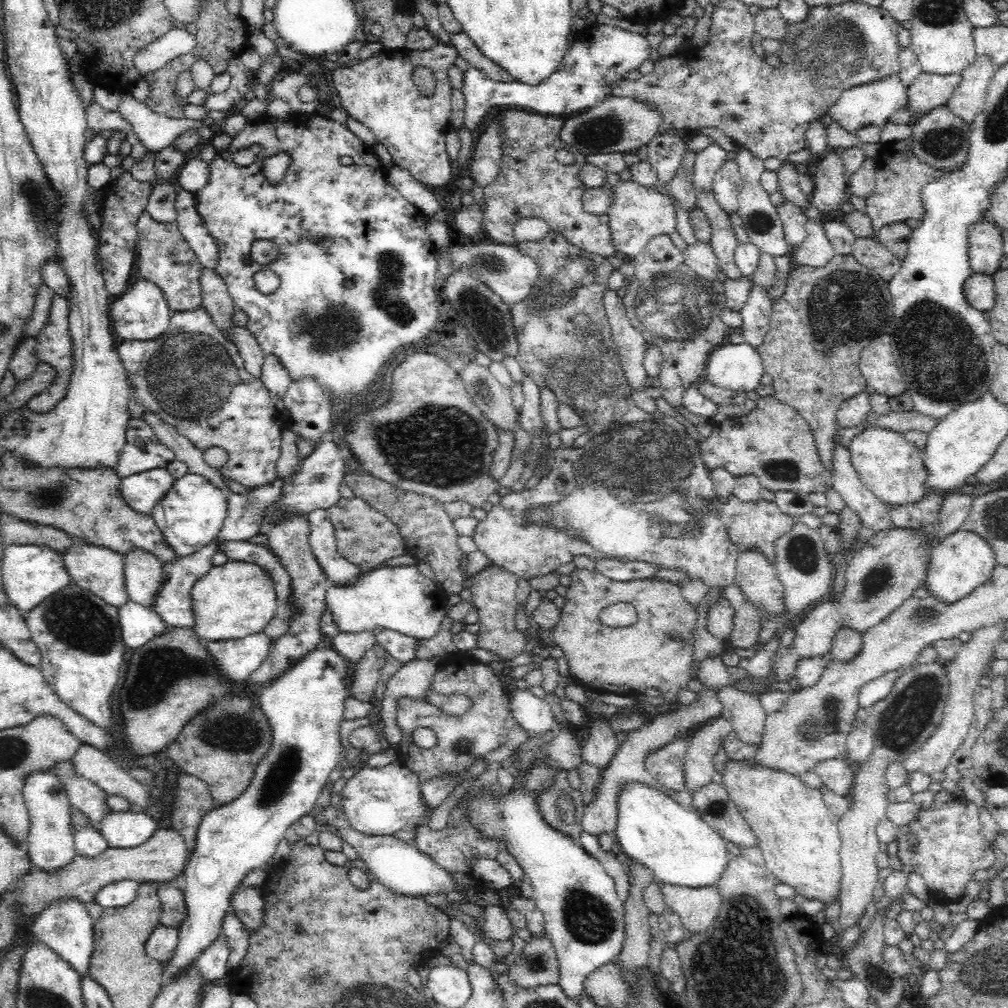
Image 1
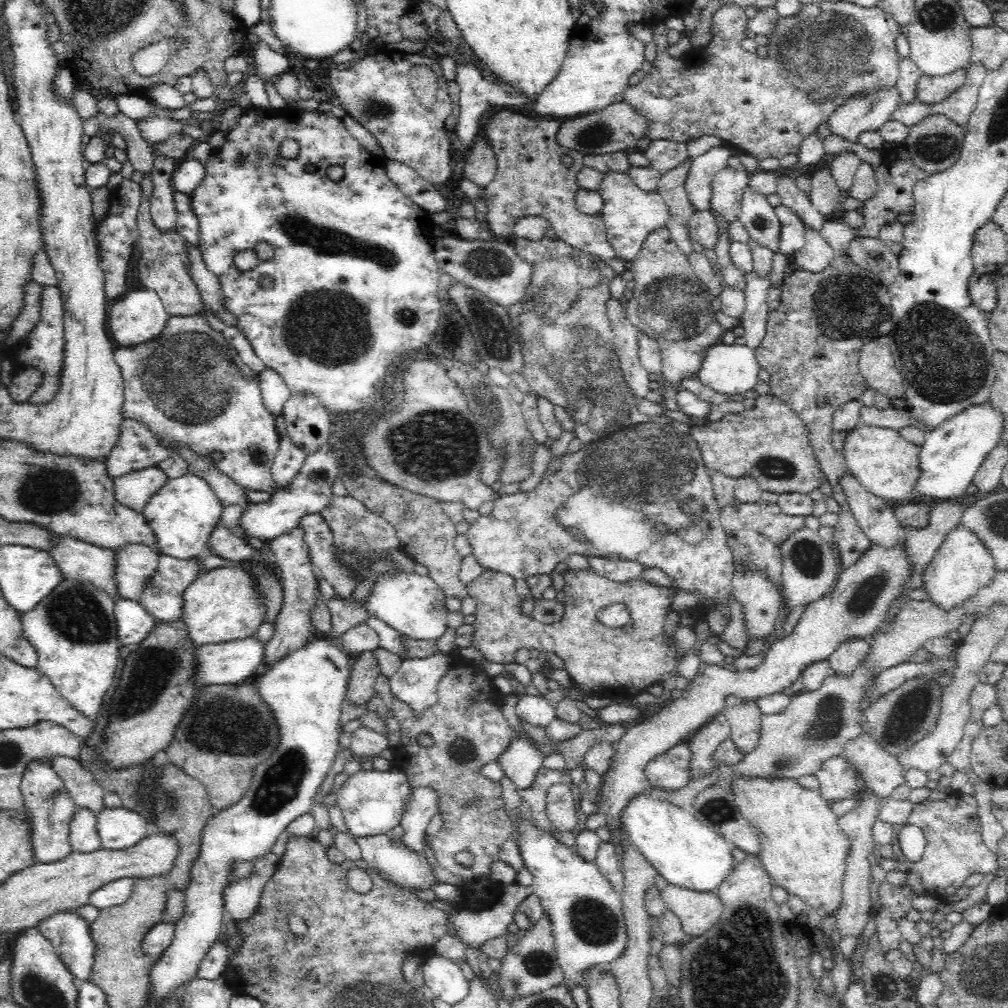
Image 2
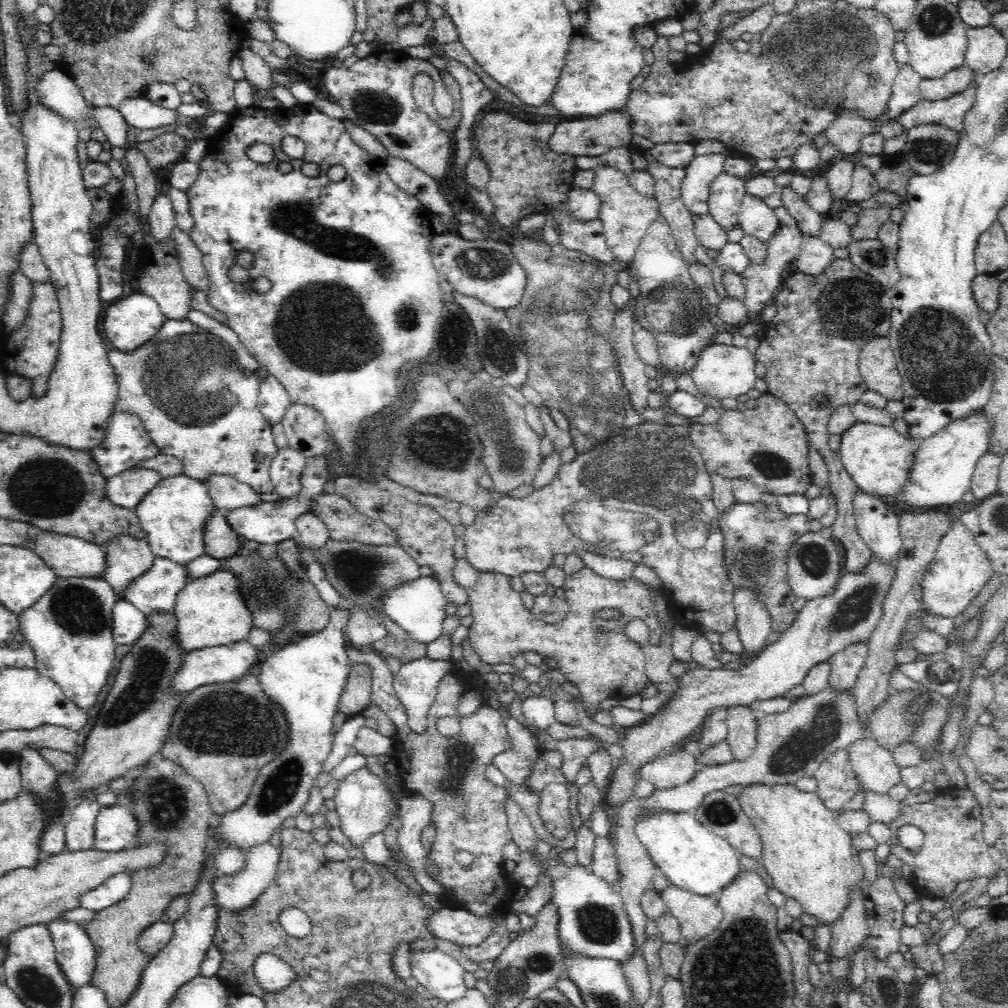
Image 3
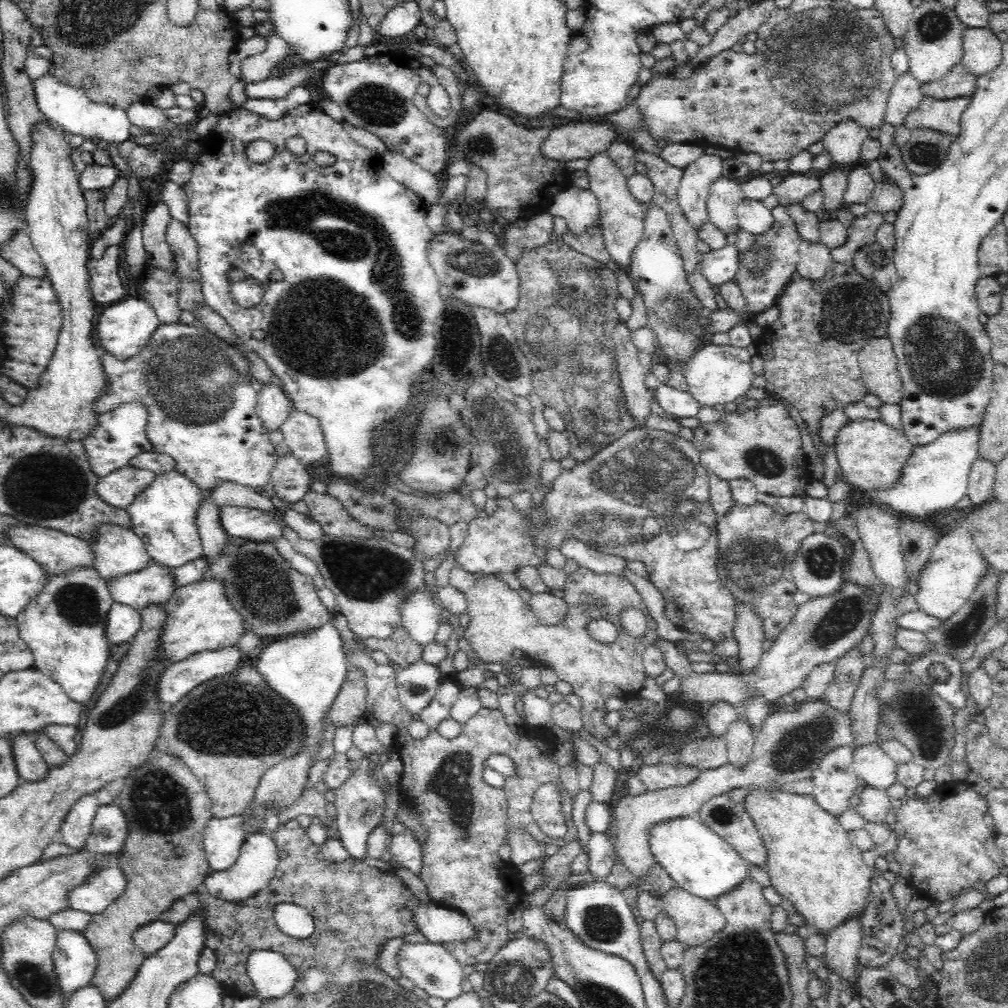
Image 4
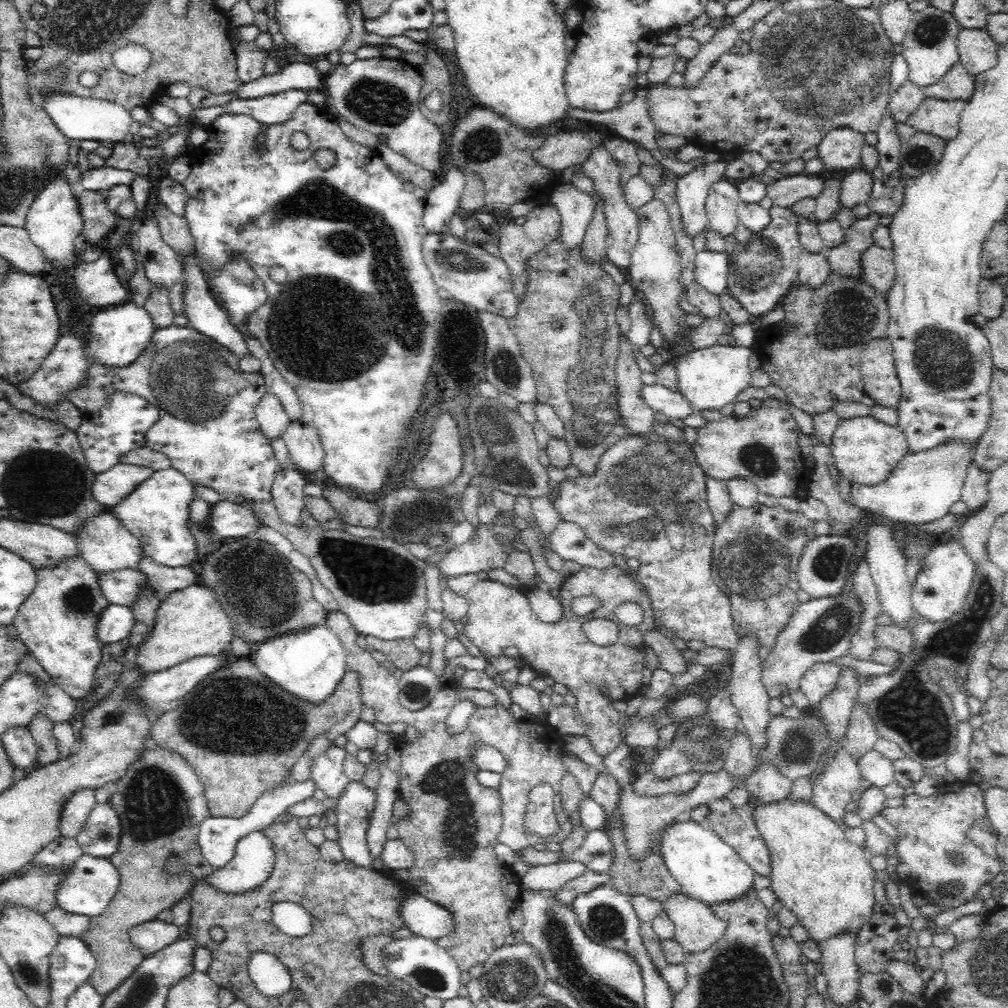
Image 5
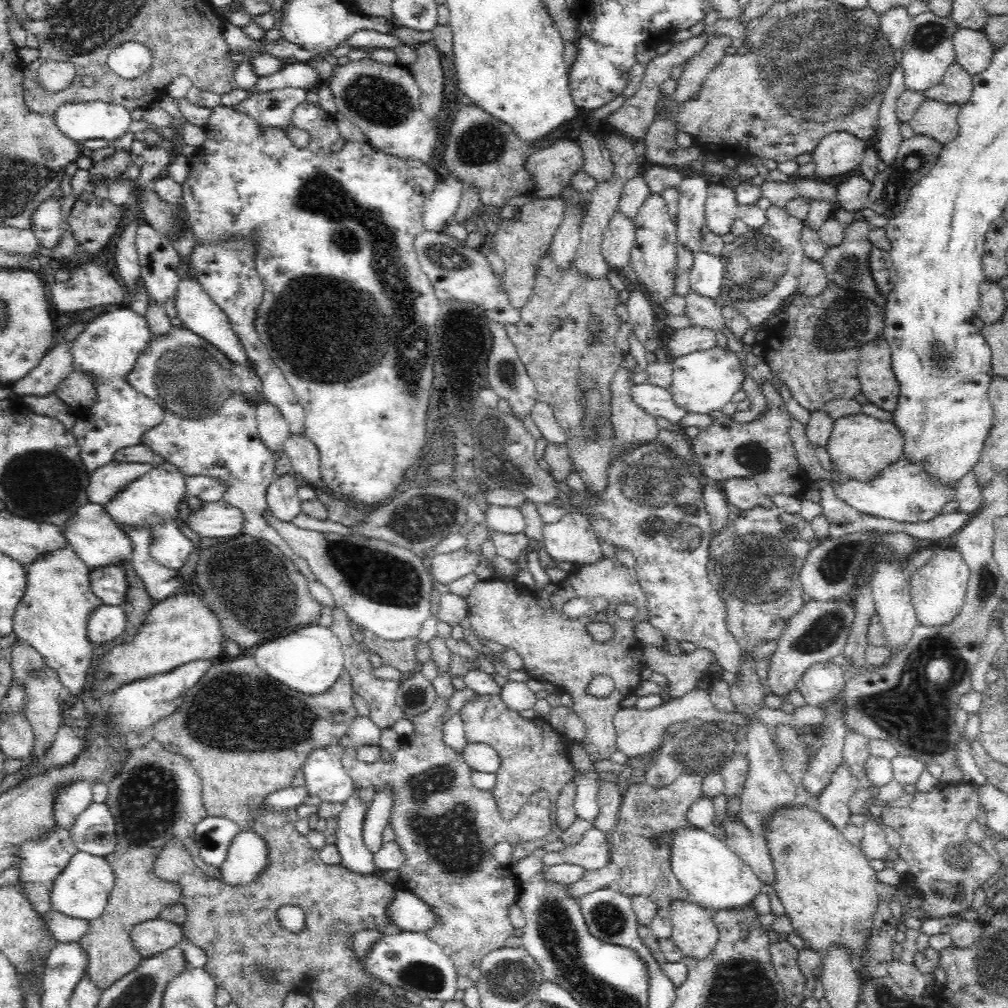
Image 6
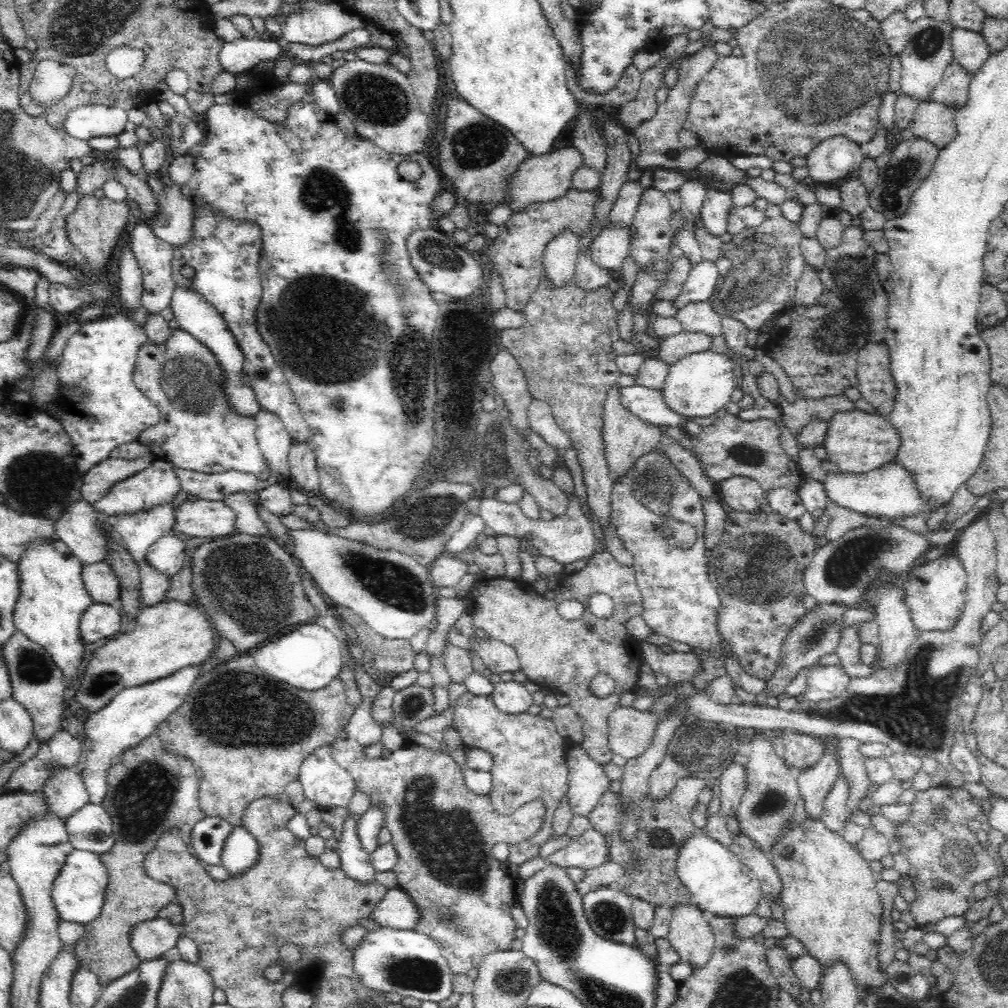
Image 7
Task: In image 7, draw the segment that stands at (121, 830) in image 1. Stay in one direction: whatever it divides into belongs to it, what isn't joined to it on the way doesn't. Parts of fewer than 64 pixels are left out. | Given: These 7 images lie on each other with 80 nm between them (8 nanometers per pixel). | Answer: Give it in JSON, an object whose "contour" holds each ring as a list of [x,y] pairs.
{"contour":[[[86,803],[65,818],[73,848],[101,855],[115,843],[110,815],[102,805]]]}

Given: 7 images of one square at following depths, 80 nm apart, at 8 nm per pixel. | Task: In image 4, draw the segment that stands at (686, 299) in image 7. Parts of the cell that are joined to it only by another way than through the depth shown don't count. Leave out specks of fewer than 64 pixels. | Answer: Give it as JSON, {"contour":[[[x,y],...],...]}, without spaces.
{"contour":[[[727,244],[722,250],[702,253],[697,270],[710,286],[724,286],[736,274],[738,252],[736,245]]]}

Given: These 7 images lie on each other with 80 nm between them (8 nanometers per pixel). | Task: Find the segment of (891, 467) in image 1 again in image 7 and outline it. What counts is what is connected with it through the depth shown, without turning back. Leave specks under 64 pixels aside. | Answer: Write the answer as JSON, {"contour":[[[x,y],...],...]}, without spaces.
{"contour":[[[854,409],[838,412],[828,423],[824,446],[827,460],[841,473],[864,473],[892,463],[900,448],[900,436],[887,417]]]}

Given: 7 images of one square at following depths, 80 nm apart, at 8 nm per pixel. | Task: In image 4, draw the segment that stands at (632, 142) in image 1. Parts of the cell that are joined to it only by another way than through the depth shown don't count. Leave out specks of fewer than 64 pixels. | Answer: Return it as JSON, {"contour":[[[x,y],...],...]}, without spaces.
{"contour":[[[576,122],[550,129],[551,133],[539,148],[541,158],[564,162],[571,167],[585,163],[591,156],[606,152],[612,141],[623,139],[609,122]]]}

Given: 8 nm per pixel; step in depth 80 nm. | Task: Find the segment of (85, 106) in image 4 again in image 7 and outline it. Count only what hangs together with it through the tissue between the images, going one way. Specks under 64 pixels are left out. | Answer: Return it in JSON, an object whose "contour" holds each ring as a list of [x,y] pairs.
{"contour":[[[89,104],[79,110],[68,112],[64,130],[80,140],[90,140],[95,136],[118,136],[124,132],[127,111],[119,107],[102,107]]]}

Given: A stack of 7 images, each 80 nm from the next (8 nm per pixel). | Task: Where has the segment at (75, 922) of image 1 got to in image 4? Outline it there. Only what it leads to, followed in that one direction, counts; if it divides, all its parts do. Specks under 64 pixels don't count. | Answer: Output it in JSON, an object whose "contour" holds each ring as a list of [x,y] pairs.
{"contour":[[[57,932],[52,961],[59,995],[63,1000],[84,985],[90,985],[97,968],[96,954],[82,933]]]}

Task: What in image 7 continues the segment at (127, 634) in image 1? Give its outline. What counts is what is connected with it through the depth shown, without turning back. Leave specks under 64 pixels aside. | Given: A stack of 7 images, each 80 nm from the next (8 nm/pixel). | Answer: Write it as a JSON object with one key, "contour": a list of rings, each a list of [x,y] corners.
{"contour":[[[92,603],[80,615],[78,634],[84,644],[98,644],[115,636],[120,625],[121,616],[116,605]]]}

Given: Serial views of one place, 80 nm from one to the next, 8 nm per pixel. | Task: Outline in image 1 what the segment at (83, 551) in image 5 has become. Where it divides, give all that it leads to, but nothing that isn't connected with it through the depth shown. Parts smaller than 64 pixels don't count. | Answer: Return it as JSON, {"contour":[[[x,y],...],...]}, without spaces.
{"contour":[[[134,548],[123,555],[123,583],[132,602],[151,606],[161,581],[161,564],[156,555],[142,548]]]}

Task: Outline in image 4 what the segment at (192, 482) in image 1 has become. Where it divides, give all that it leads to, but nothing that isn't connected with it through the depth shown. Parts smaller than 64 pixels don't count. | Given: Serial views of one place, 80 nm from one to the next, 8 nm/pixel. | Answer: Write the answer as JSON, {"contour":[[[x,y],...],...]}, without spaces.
{"contour":[[[175,470],[156,474],[156,478],[135,499],[123,508],[129,516],[129,528],[144,543],[152,563],[172,570],[183,568],[187,562],[201,559],[203,547],[194,520],[196,507],[207,498],[196,484]]]}

